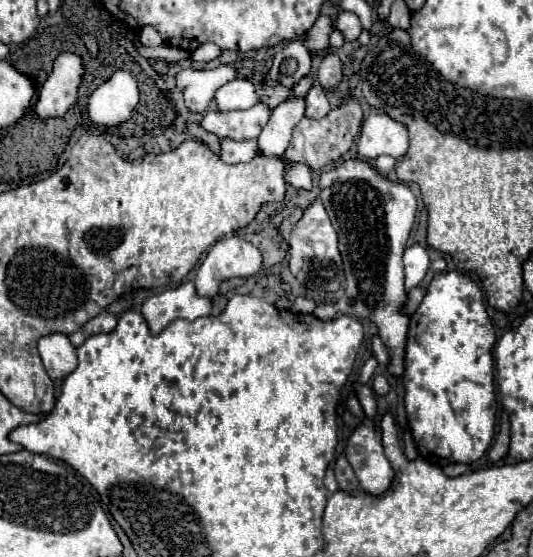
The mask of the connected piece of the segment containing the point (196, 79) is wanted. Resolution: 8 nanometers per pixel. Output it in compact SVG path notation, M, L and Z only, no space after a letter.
M219 66L213 70L181 70L177 74L177 86L183 90L185 106L191 112L203 112L217 88L225 82L239 78L235 66Z

